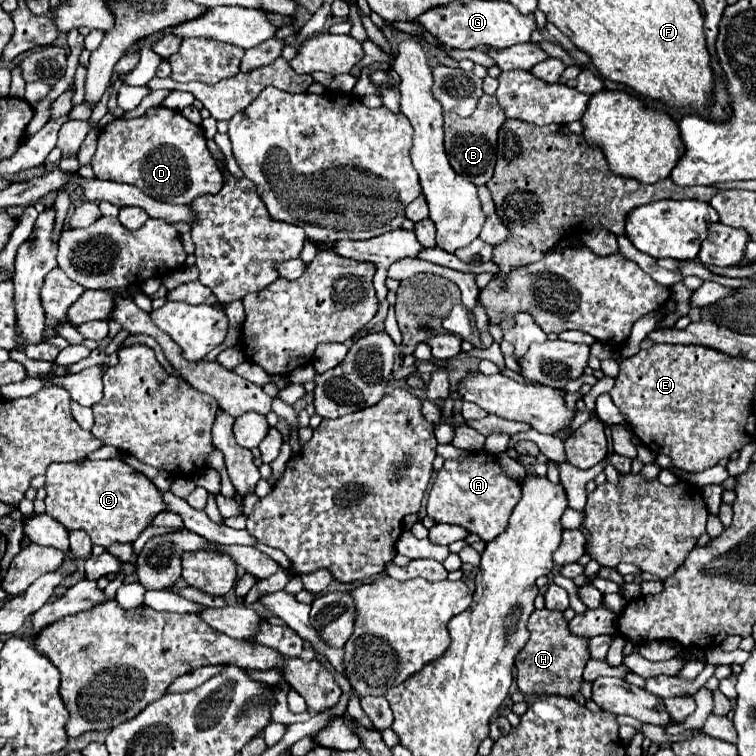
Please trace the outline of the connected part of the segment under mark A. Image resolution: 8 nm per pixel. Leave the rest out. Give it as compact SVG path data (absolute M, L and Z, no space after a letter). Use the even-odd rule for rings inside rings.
M470 454L462 460L444 462L436 474L434 486L428 496L428 516L434 522L460 524L472 534L478 534L484 542L490 542L506 529L514 504L520 500L520 484L512 482L496 464L492 454Z

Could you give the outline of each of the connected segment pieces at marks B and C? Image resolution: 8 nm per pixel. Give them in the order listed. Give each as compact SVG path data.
M484 94L478 100L474 114L468 118L460 118L458 114L452 112L444 114L444 146L450 164L460 176L464 176L476 186L482 186L492 178L494 164L496 164L496 138L504 120L506 116L498 106L496 96L488 96L488 94Z
M120 458L114 460L78 460L78 462L56 462L46 470L46 514L64 524L70 532L84 530L92 544L110 546L112 542L134 542L140 532L150 524L150 520L164 510L162 492L132 466L124 464Z

